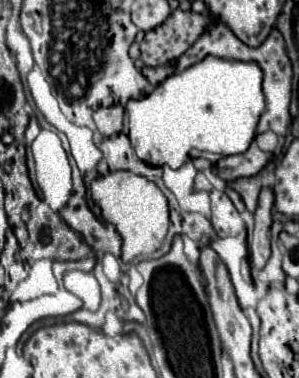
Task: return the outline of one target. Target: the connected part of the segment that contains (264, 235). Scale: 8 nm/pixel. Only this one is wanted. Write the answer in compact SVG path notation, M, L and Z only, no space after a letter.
M263 187L259 195L259 205L255 211L253 241L249 245L251 263L257 269L263 269L271 255L271 207L273 207L273 191L271 187Z

